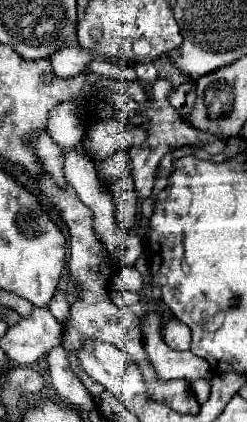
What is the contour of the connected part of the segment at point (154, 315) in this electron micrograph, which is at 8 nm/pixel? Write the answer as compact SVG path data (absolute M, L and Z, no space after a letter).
M158 308L148 310L140 322L144 334L144 348L160 380L200 380L212 378L212 370L206 360L194 356L192 352L170 350L162 340L162 314Z

